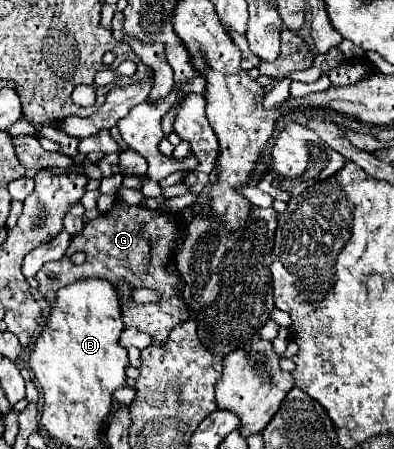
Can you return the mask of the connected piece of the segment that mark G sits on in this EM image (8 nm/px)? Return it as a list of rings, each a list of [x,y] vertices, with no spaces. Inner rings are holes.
[[[114,199],[114,205],[108,213],[102,213],[100,217],[92,219],[84,225],[82,233],[72,237],[72,243],[66,251],[66,255],[60,261],[50,261],[42,265],[42,269],[36,273],[38,291],[48,301],[56,301],[56,291],[64,287],[66,283],[74,283],[78,279],[86,277],[100,277],[112,283],[112,287],[118,291],[118,283],[126,281],[130,287],[130,295],[138,289],[152,289],[160,295],[160,301],[156,303],[138,303],[130,297],[130,301],[120,301],[122,305],[122,321],[124,327],[140,329],[148,335],[152,335],[152,345],[166,345],[170,331],[192,317],[190,309],[180,297],[178,283],[182,277],[178,273],[172,273],[168,267],[174,265],[174,255],[182,247],[182,241],[186,237],[184,225],[178,221],[176,213],[168,213],[162,209],[148,209],[144,205],[128,205],[122,199]],[[74,251],[84,251],[88,255],[86,263],[76,267],[70,261],[70,255]]]

